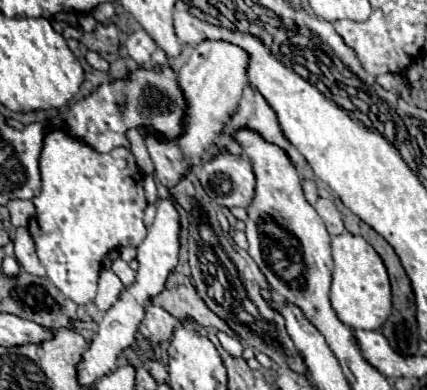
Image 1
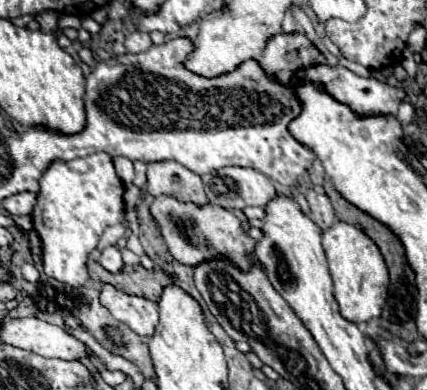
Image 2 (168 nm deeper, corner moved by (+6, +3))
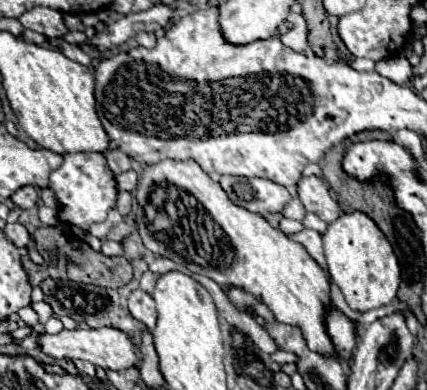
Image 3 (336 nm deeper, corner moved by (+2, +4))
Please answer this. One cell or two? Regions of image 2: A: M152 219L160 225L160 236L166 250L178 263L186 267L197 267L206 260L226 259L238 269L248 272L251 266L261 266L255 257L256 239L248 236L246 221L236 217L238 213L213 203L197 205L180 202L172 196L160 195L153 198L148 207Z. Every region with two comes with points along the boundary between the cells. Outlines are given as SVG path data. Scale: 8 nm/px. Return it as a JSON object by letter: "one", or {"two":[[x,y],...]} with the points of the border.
{"A":"one"}

